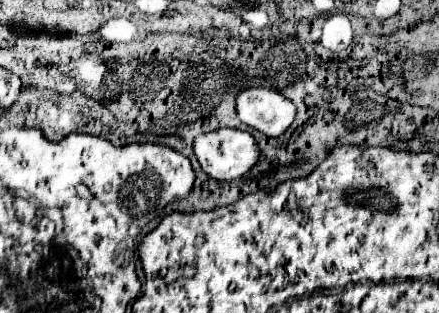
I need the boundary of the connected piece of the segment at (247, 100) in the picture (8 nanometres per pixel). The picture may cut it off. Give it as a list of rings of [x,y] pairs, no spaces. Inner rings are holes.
[[[251,87],[237,97],[237,115],[245,125],[267,137],[281,137],[293,123],[297,107],[279,91]]]

